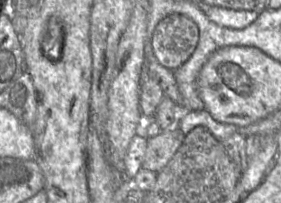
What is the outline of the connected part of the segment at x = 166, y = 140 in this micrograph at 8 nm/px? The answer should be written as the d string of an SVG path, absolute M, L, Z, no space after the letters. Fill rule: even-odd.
M166 129L150 137L142 168L159 173L173 158L185 139L180 129Z

